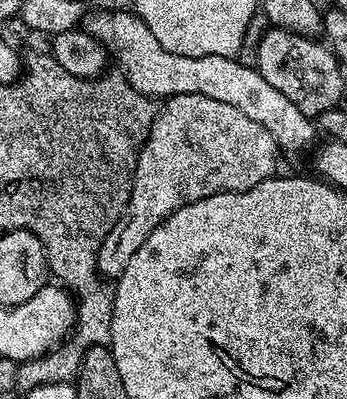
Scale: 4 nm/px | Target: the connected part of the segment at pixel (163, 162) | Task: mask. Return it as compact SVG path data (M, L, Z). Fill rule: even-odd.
M189 93L167 98L159 106L150 135L136 156L132 194L124 213L106 239L102 239L96 256L97 273L104 279L120 277L134 251L138 251L174 211L210 195L258 187L258 183L277 172L276 156L281 153L274 135L270 135L262 123L254 123L254 119L242 115L242 111L230 107L230 103L218 103L218 99Z

